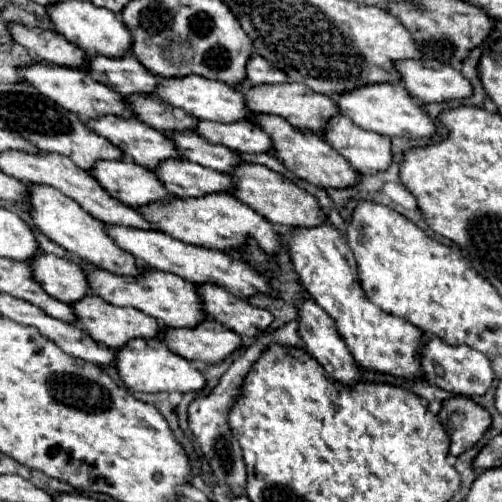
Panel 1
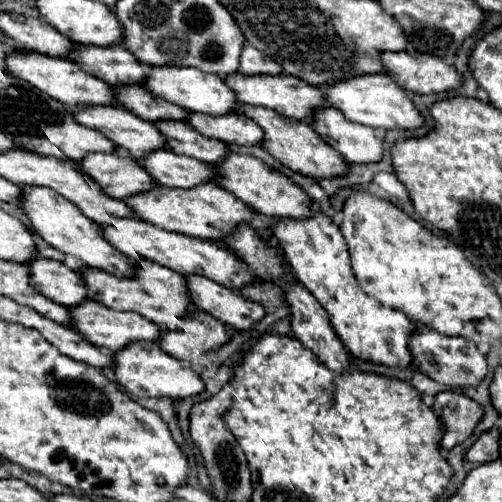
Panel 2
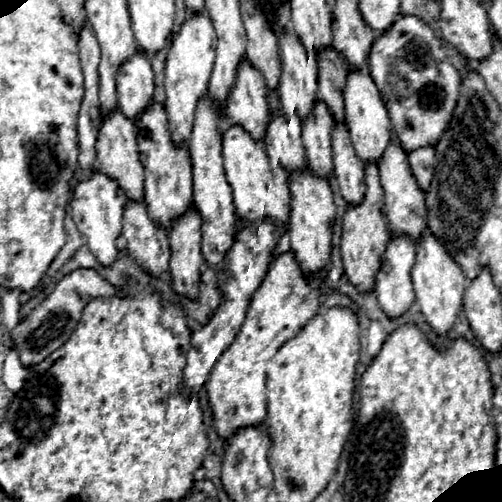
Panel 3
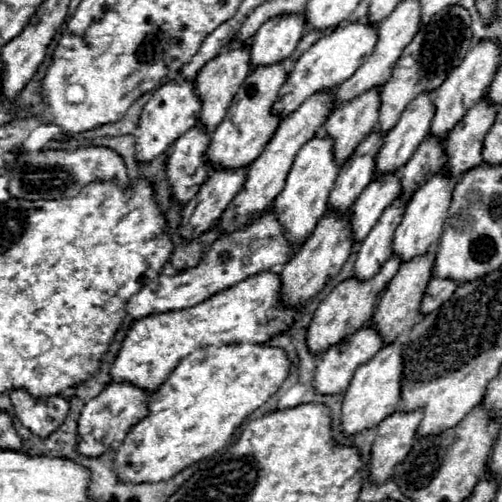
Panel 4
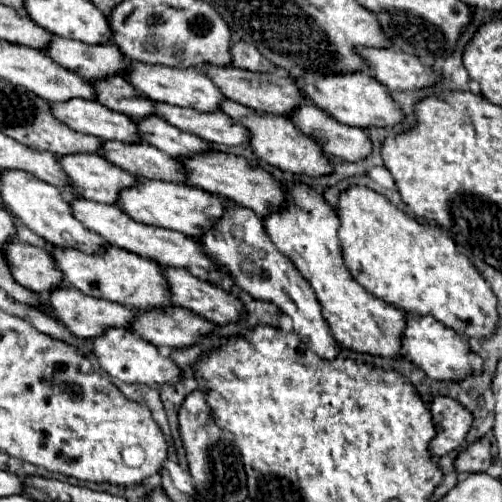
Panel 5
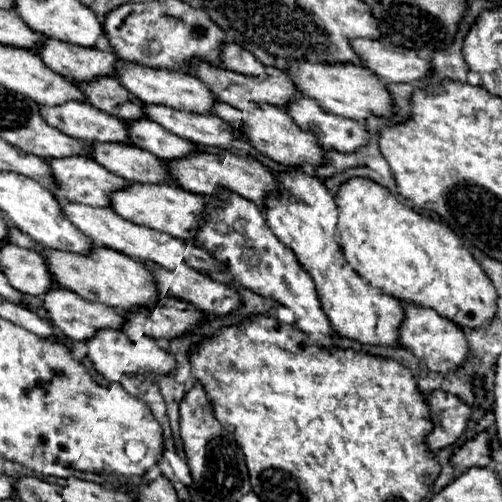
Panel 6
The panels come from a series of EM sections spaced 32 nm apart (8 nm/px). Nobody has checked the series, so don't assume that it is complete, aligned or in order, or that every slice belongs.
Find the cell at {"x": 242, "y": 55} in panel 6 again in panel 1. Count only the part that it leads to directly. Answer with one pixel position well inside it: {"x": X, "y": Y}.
{"x": 261, "y": 73}

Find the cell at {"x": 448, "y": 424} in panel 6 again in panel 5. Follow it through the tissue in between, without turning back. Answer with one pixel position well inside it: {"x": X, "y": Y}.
{"x": 455, "y": 422}

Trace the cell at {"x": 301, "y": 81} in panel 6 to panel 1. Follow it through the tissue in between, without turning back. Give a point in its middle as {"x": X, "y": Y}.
{"x": 384, "y": 108}

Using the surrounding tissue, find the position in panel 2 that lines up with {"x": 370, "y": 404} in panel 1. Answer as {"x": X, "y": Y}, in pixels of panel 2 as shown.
{"x": 366, "y": 398}

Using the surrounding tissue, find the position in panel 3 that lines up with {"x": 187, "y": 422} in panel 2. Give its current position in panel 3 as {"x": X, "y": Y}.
{"x": 71, "y": 273}

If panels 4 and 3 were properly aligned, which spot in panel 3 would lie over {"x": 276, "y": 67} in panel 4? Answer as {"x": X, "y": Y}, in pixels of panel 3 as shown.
{"x": 151, "y": 99}

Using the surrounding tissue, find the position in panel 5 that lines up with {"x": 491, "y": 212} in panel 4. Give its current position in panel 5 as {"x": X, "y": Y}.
{"x": 163, "y": 24}

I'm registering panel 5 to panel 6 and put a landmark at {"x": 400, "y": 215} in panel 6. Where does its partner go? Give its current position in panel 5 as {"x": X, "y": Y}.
{"x": 398, "y": 220}

